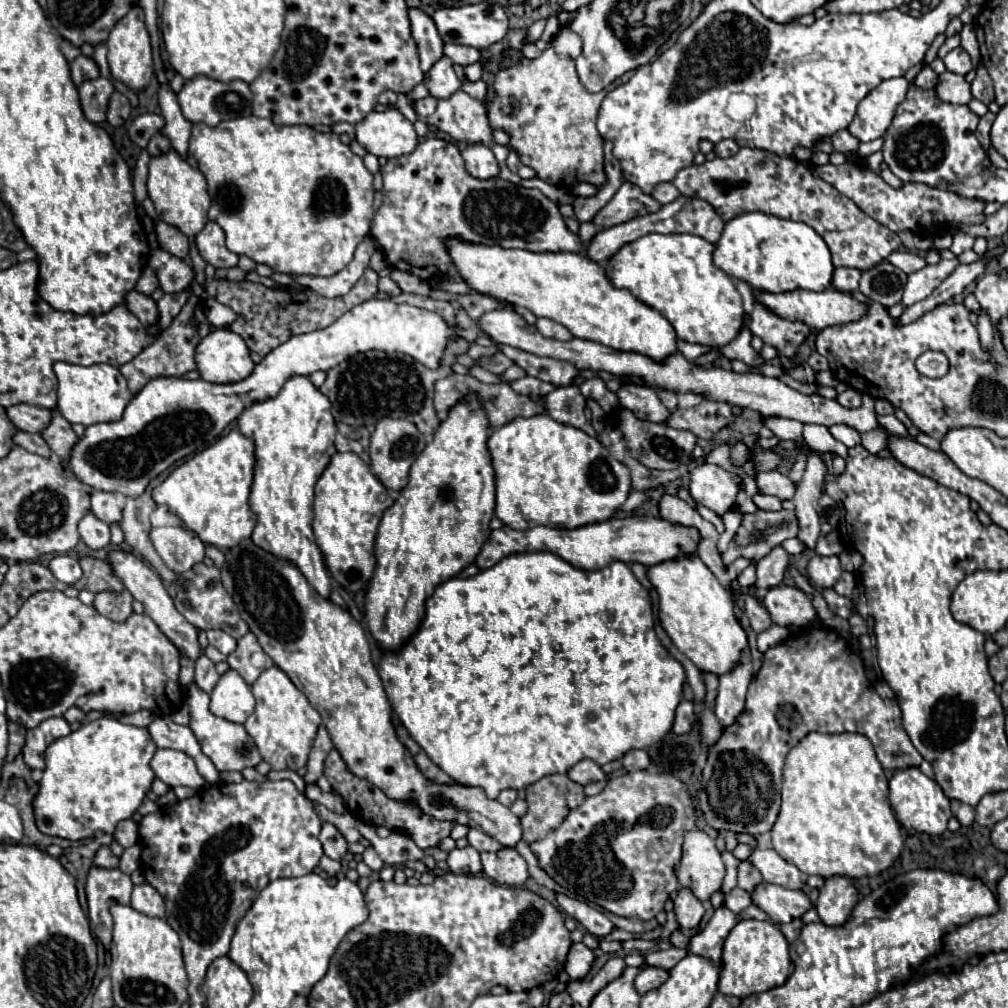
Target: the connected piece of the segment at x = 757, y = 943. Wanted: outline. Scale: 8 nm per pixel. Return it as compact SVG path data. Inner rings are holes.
M739 921L735 929L727 935L723 943L721 971L719 971L719 993L735 995L745 999L753 993L763 993L773 987L781 987L793 973L793 963L789 957L789 943L771 921Z

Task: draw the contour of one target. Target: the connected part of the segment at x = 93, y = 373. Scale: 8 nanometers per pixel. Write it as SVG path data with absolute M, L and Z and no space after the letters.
M55 363L53 371L57 375L57 411L69 423L103 423L103 421L119 421L127 403L131 401L131 393L125 377L113 365L71 365L71 363Z

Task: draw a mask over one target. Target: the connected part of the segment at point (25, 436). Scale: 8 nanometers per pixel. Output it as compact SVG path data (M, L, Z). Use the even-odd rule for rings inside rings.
M17 429L13 441L15 441L15 445L27 449L29 453L37 453L37 455L41 455L41 457L51 457L51 451L49 451L47 443L45 443L43 437L37 435L37 433L27 433L27 431Z

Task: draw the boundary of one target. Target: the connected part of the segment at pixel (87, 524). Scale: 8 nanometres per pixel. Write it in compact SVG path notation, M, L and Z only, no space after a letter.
M87 513L79 521L79 535L91 549L101 549L109 545L109 525L99 521L99 517L95 517L93 513Z

